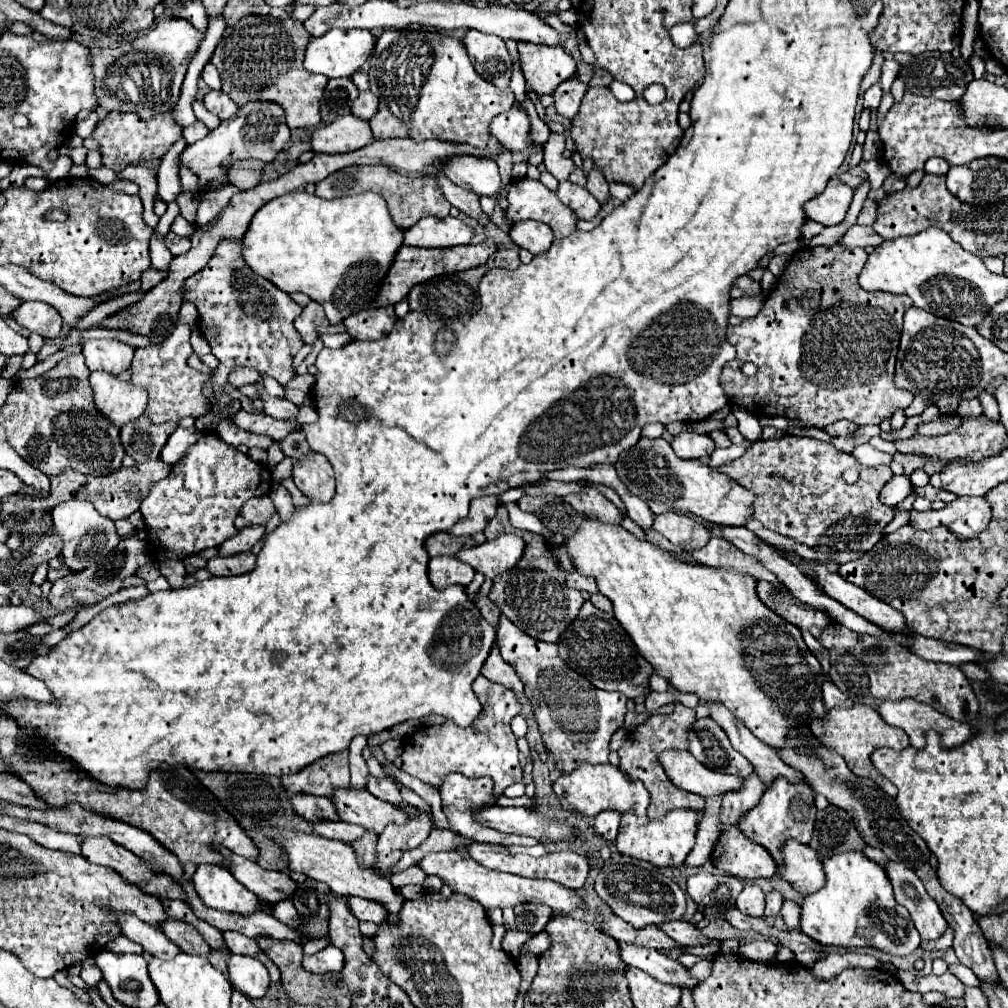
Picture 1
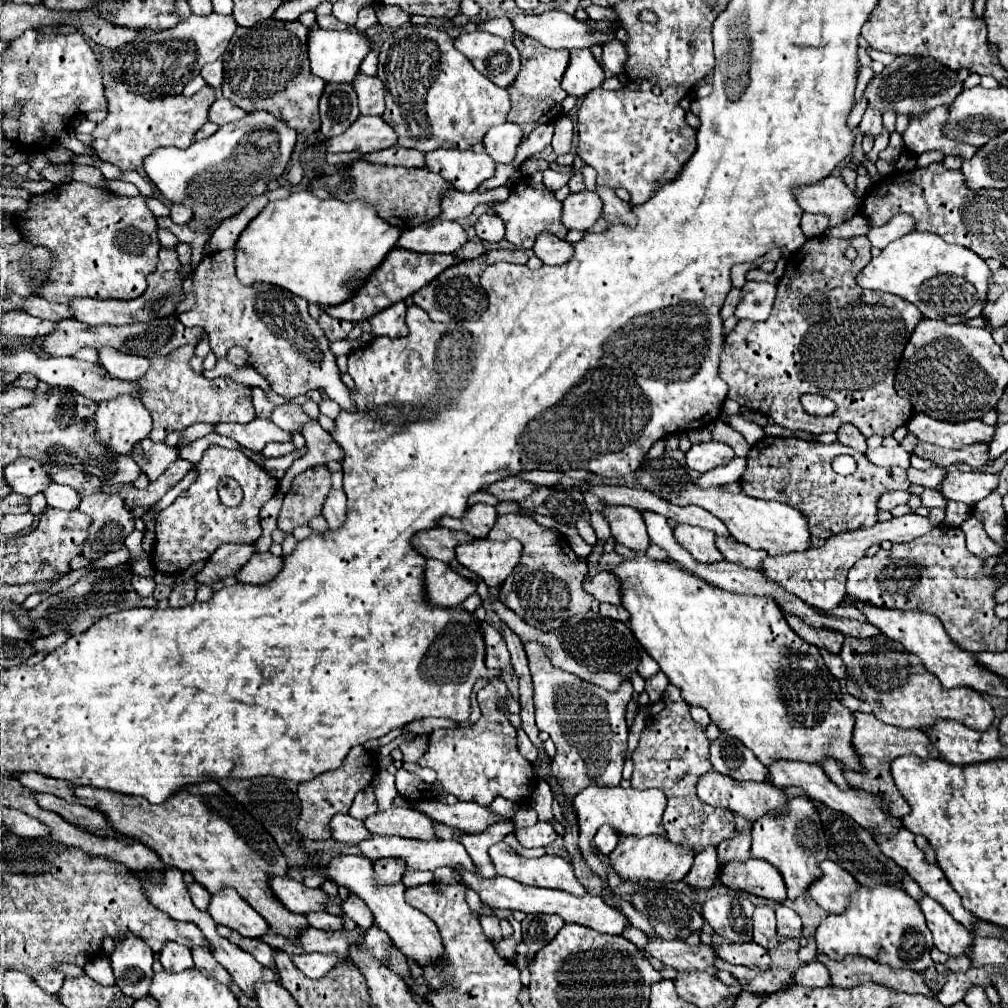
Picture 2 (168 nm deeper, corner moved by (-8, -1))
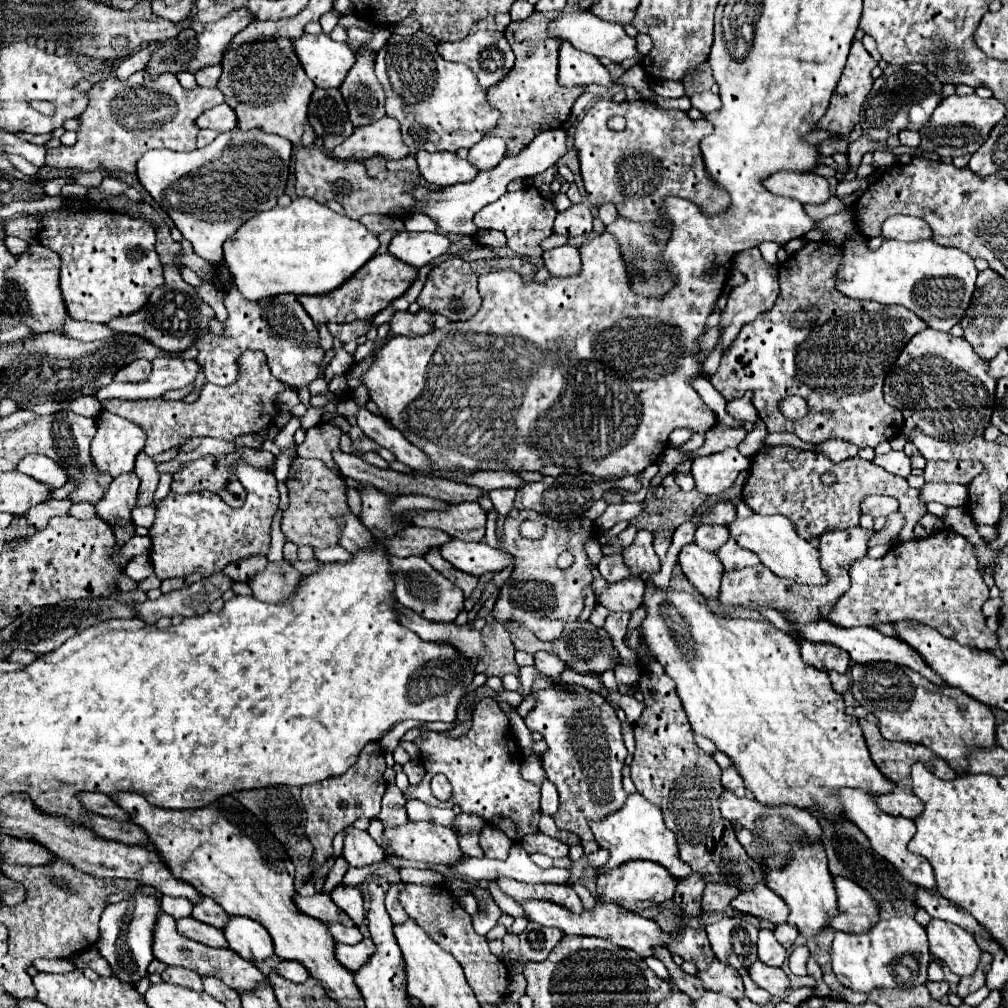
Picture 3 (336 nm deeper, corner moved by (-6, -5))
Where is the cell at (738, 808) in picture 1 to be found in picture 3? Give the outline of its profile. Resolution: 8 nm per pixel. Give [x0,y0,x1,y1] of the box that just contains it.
[702,884,738,912]

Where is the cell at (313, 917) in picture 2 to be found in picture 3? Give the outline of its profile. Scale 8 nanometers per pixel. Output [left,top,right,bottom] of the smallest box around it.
[328,924,362,944]

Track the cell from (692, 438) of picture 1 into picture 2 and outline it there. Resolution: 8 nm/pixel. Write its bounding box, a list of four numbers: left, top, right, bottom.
[686,440,736,474]

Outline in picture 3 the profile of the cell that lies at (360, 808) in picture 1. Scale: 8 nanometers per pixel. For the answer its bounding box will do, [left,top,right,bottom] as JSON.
[384,820,462,864]

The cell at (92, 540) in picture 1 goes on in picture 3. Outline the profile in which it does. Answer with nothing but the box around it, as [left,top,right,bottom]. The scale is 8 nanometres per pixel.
[94,472,140,526]

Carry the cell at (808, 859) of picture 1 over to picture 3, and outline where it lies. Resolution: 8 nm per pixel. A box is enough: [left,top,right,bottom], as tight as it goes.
[828,876,878,932]

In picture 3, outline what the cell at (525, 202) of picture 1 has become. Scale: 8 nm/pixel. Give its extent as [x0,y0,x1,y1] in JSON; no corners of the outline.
[474,186,556,258]

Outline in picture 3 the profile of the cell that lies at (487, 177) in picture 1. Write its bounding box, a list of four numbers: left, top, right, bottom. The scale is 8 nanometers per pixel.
[418,150,480,188]

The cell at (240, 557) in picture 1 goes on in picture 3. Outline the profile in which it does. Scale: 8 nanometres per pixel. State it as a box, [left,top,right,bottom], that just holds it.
[248,560,300,602]

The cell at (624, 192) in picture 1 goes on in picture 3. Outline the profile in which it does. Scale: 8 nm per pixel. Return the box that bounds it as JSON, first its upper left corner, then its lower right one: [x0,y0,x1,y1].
[598,204,618,224]

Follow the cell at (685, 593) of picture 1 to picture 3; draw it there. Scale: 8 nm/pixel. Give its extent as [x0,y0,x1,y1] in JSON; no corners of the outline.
[640,582,892,816]

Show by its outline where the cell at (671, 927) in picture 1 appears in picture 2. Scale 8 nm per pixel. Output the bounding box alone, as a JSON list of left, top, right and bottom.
[716,942,772,970]

